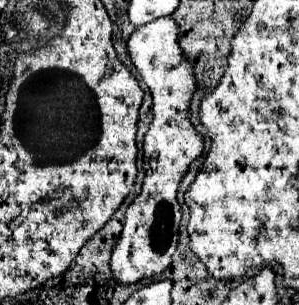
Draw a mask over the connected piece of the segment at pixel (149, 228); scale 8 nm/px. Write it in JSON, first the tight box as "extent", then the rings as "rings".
{"extent":[111,16,203,286],"rings":[[[165,16],[137,28],[127,40],[129,58],[153,96],[153,122],[143,140],[145,182],[141,194],[133,198],[125,212],[123,232],[119,234],[111,256],[111,276],[123,286],[153,278],[169,268],[177,248],[181,222],[177,186],[189,164],[203,152],[203,136],[197,134],[189,122],[189,100],[195,92],[193,68],[183,58],[177,34],[177,24],[171,16]]]}

